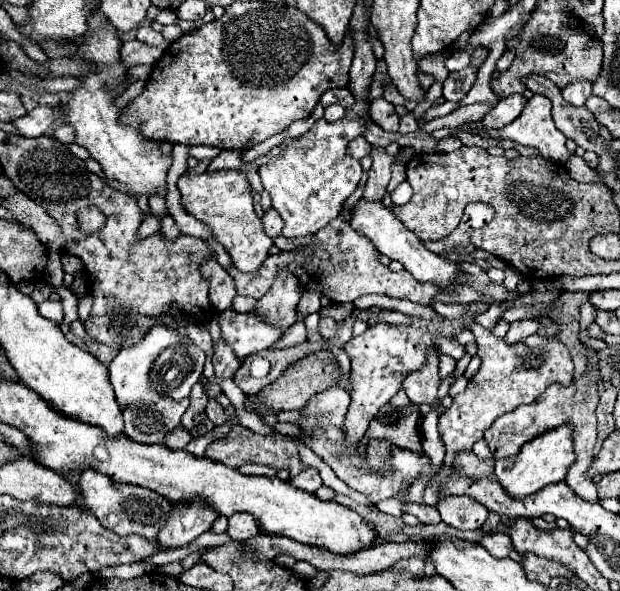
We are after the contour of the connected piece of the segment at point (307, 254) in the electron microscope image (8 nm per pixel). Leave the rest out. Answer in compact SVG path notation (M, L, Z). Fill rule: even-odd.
M343 217L329 221L319 233L315 233L313 245L269 255L257 273L243 273L235 267L227 267L227 273L233 277L239 295L261 299L269 291L273 279L277 277L277 271L281 269L289 269L299 279L299 285L303 290L309 290L309 285L317 287L319 281L319 293L329 297L331 303L351 303L361 295L387 295L393 299L409 299L413 303L425 305L431 301L433 295L439 293L437 285L423 285L417 279L413 279L411 273L407 273L405 269L393 273L389 267L381 265L379 251L375 251L373 241L357 233L347 221L343 221Z

